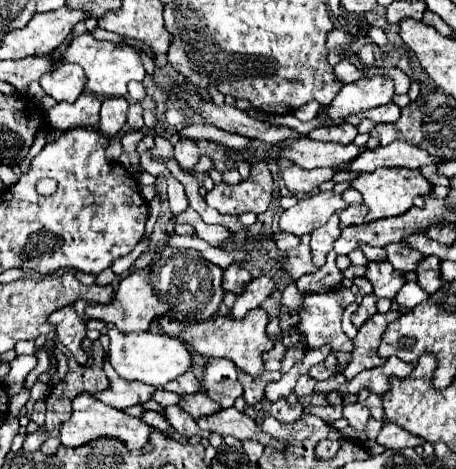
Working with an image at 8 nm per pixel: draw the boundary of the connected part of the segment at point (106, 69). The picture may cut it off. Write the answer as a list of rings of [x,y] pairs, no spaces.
[[[88,33],[76,35],[62,57],[64,57],[64,61],[78,63],[80,67],[84,67],[84,73],[88,77],[86,89],[90,93],[94,93],[94,95],[100,95],[100,97],[122,97],[122,95],[128,95],[128,83],[130,81],[144,81],[144,77],[146,77],[142,59],[136,53],[136,49],[132,49],[128,45],[110,43],[110,41],[96,41]]]

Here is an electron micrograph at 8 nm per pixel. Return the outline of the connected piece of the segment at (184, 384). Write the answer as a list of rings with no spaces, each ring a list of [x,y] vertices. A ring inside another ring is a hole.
[[[184,373],[182,377],[178,377],[178,381],[168,383],[164,389],[166,391],[174,391],[178,395],[188,395],[188,393],[200,393],[202,391],[202,385],[194,377],[194,373]]]

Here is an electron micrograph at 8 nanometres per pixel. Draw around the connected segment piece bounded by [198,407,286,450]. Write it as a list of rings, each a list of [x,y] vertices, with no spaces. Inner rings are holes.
[[[222,409],[222,413],[216,413],[214,417],[198,419],[198,425],[202,429],[208,429],[212,433],[218,433],[222,437],[232,435],[236,439],[256,439],[264,446],[273,446],[277,450],[284,450],[286,445],[280,443],[269,434],[264,433],[254,419],[250,419],[246,413],[240,413],[238,409]]]

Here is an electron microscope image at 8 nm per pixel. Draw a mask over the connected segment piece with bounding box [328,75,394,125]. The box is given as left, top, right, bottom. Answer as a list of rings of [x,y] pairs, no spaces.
[[[386,75],[362,77],[354,83],[348,83],[334,97],[334,103],[328,107],[330,125],[340,125],[344,117],[380,107],[390,103],[394,97],[394,81]]]

